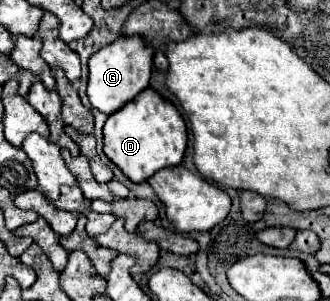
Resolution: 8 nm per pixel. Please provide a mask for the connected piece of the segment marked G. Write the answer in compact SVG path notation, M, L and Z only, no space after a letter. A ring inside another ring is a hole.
M121 35L105 49L93 53L89 59L89 83L87 83L87 95L91 105L103 111L105 115L115 113L115 109L121 109L149 85L151 65L153 65L153 47L149 47L137 35L133 37Z

